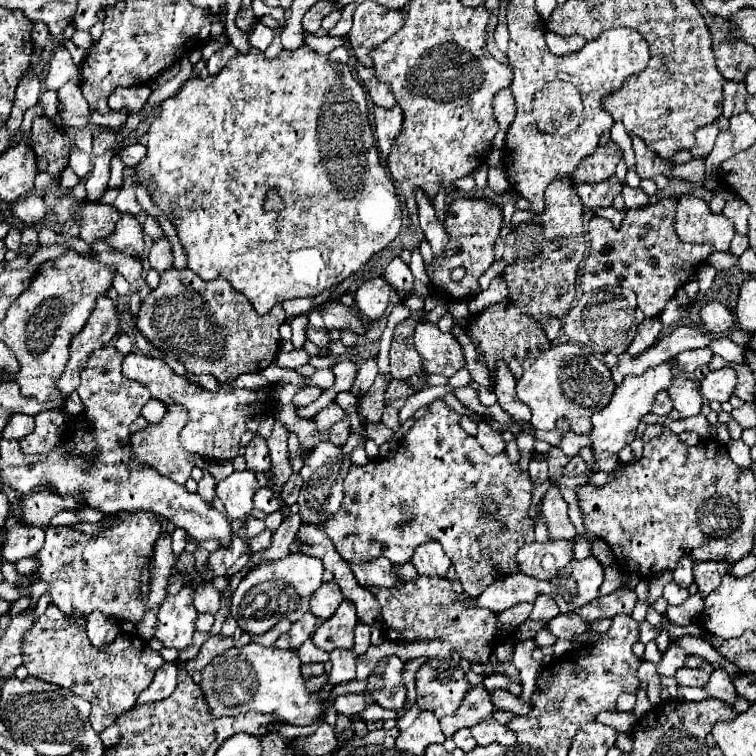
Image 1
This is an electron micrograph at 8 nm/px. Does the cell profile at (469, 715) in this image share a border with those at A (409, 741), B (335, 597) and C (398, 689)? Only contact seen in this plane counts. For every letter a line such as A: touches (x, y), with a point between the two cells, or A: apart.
A: touches (441, 729)
B: apart
C: apart

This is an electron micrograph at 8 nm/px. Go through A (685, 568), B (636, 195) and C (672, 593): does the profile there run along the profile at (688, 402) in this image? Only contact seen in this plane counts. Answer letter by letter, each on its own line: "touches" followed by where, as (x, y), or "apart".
A: apart
B: apart
C: apart

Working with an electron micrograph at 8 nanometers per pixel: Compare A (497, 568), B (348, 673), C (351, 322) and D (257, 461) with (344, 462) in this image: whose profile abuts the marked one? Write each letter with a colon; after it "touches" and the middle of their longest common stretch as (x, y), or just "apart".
A: touches (343, 496)
B: apart
C: apart
D: apart

